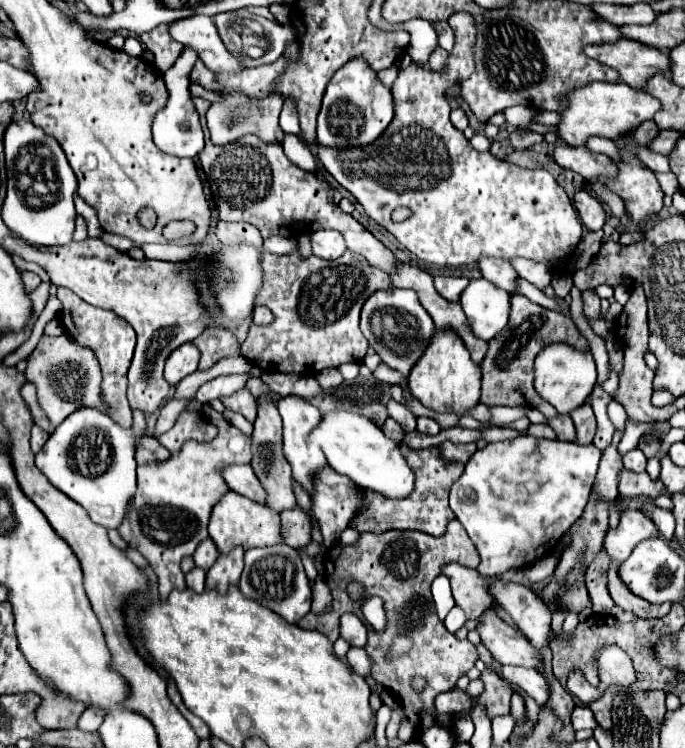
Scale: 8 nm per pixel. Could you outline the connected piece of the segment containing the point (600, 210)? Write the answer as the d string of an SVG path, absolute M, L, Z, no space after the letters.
M578 191L576 197L574 197L574 207L576 207L578 215L580 215L582 225L588 231L598 231L598 229L604 227L604 223L606 223L604 207L600 205L600 201L592 193Z

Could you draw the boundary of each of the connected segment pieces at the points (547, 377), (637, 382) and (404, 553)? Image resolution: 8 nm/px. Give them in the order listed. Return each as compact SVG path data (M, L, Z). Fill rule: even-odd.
M550 343L534 361L534 387L542 399L552 403L558 413L570 413L580 407L596 383L596 365L590 351L574 349L566 343Z
M640 285L632 289L632 295L628 303L624 305L624 313L628 315L628 325L624 333L624 371L620 373L620 385L616 391L616 401L620 401L626 409L626 413L634 421L656 421L664 413L664 409L652 407L650 397L652 397L652 369L644 363L644 353L648 351L648 319L646 319L646 295ZM634 299L634 301L632 301Z
M450 521L448 531L442 537L432 537L420 531L384 531L384 533L360 533L360 539L354 545L338 543L334 545L326 559L324 567L328 571L328 587L332 593L332 611L326 613L306 613L298 627L312 629L324 633L332 643L338 639L338 621L344 613L356 613L360 615L360 601L354 601L346 587L356 581L364 587L366 595L380 595L384 599L386 615L388 615L388 627L384 633L368 633L368 645L366 653L376 661L376 669L372 669L372 677L382 683L388 691L392 691L396 697L400 697L402 707L406 711L406 717L416 725L416 729L426 729L432 725L440 725L446 729L452 729L452 721L438 721L438 715L434 711L434 697L442 691L450 691L456 681L474 667L478 653L476 647L464 639L458 641L454 633L450 633L444 625L440 625L434 609L434 601L430 597L430 585L434 577L440 573L440 567L444 563L460 563L464 567L478 567L478 551L472 545L472 541L466 537L464 527L460 521ZM408 629L414 639L412 653L408 657L400 657L400 661L384 661L384 649L388 649L392 637L400 631ZM414 677L426 679L426 687L422 691L416 691L410 681Z

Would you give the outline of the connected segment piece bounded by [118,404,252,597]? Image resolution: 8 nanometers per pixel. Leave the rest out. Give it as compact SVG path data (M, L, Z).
M208 404L203 413L218 427L218 435L212 441L186 441L180 451L172 453L166 461L138 467L138 489L128 503L128 511L118 527L120 537L134 549L138 549L150 563L160 583L160 597L168 597L172 589L184 589L184 573L180 571L180 559L194 555L200 541L208 537L206 525L212 507L228 491L220 471L230 463L248 463L250 437L222 419L222 414Z

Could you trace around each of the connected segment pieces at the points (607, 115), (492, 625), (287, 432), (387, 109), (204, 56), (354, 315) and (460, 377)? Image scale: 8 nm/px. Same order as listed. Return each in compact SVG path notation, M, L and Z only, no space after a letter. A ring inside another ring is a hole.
M594 81L584 87L576 87L568 91L566 95L566 107L560 113L560 123L556 125L558 137L568 145L584 145L588 137L606 137L606 139L618 139L620 135L626 135L642 121L648 121L654 117L654 113L660 109L660 101L652 95L634 89L624 83L604 83Z
M492 609L484 611L476 631L480 633L482 645L498 663L536 667L536 653L532 653L526 637L518 633L516 627L508 625L496 613L492 613Z
M284 397L278 403L278 411L280 411L282 423L284 423L284 455L286 455L288 463L292 465L292 477L304 487L306 493L314 495L314 477L318 471L322 471L328 465L324 453L320 453L320 447L310 445L310 433L314 427L320 425L322 415L314 405L310 405L308 401L304 401L300 397Z
M352 59L348 65L338 69L332 81L326 87L322 111L318 115L318 143L324 147L350 149L350 147L366 147L374 143L386 127L392 123L394 103L390 89L386 89L376 73L368 67L364 59Z
M186 17L180 21L172 21L168 33L174 41L194 49L204 65L214 73L240 71L240 63L226 51L210 17Z
M300 249L288 255L276 255L276 253L264 253L262 255L262 269L264 269L264 285L256 297L258 305L266 305L270 311L274 311L274 321L266 327L262 325L250 325L248 337L242 343L242 355L252 361L256 367L264 371L278 371L278 373L318 373L326 367L340 367L344 363L360 363L368 351L368 341L360 333L358 317L360 307L368 299L370 293L376 289L390 287L388 273L368 265L364 257L354 255L346 251L336 261L324 261L316 255L302 257Z
M436 329L424 355L416 361L408 375L408 387L412 395L432 411L466 413L476 407L480 399L480 367L470 359L464 341L454 329Z

